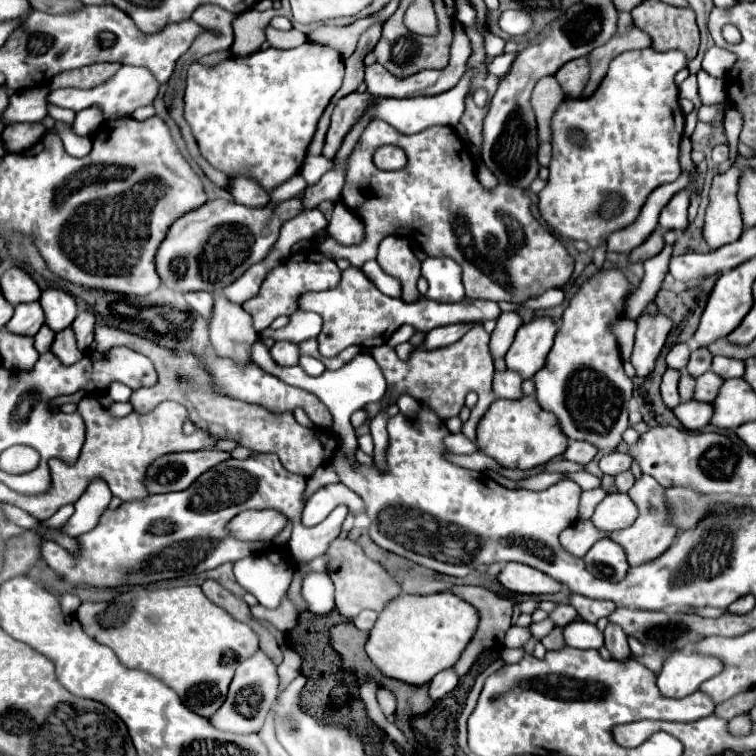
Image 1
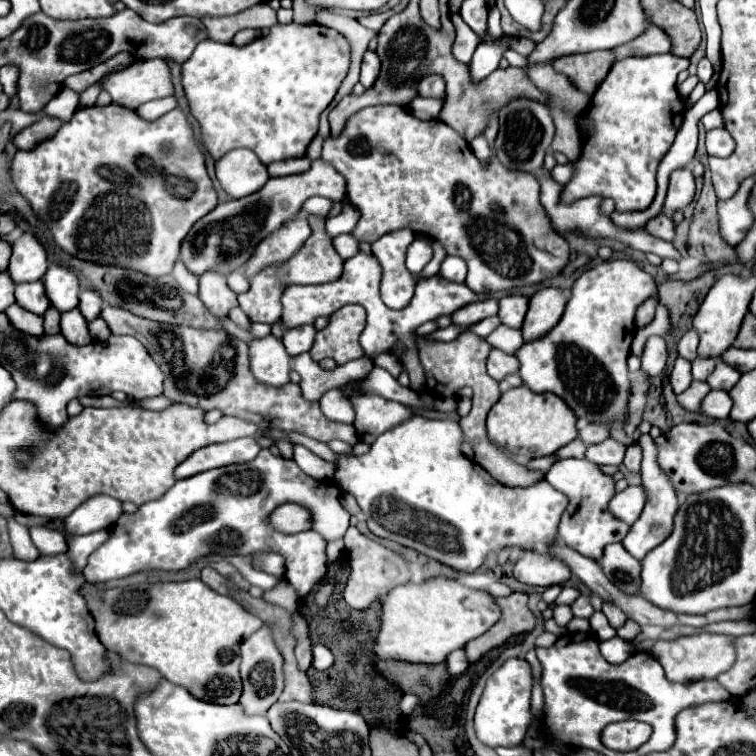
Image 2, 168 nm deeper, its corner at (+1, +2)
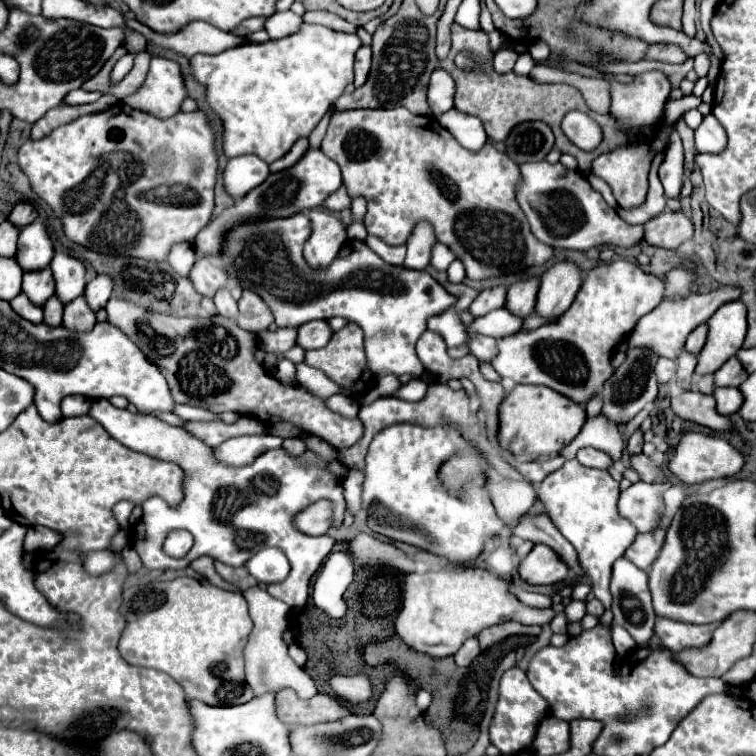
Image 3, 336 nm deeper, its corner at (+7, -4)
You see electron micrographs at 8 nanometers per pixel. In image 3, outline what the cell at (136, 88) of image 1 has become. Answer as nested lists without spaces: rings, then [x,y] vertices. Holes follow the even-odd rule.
[[[153,57],[143,87],[135,95],[127,97],[125,103],[157,119],[167,119],[179,113],[185,99],[187,89],[181,65],[163,57]]]

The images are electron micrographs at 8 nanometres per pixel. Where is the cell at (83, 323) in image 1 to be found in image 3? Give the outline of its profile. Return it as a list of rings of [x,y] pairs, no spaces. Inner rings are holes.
[[[95,275],[87,287],[85,287],[85,299],[93,311],[99,311],[105,307],[113,291],[113,283],[109,275]]]

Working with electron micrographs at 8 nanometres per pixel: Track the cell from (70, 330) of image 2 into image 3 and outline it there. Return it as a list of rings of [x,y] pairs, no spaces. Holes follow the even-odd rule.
[[[83,295],[65,305],[63,325],[71,331],[91,331],[93,329],[95,311],[91,311],[91,307],[87,307],[87,301]]]

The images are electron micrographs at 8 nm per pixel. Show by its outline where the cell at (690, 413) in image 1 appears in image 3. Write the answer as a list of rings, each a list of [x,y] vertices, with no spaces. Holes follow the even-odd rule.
[[[717,387],[713,395],[721,415],[733,415],[739,411],[739,405],[743,405],[743,393],[737,387]]]

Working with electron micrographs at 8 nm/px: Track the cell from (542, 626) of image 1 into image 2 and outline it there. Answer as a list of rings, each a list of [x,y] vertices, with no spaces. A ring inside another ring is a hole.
[[[557,605],[557,607],[553,609],[553,619],[555,619],[555,623],[557,623],[557,625],[565,627],[565,625],[573,619],[571,607],[569,607],[569,605]]]

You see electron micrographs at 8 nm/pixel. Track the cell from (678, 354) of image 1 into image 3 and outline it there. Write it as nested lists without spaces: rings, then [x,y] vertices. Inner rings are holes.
[[[703,323],[703,325],[699,325],[699,327],[695,327],[693,331],[691,331],[691,335],[687,337],[687,351],[689,353],[699,353],[701,349],[703,349],[703,345],[705,345],[705,341],[707,341],[707,325]]]

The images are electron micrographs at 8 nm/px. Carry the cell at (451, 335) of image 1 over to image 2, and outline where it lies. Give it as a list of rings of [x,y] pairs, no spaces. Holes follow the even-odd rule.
[[[489,297],[485,301],[471,303],[471,305],[465,305],[465,309],[461,307],[457,313],[451,315],[451,319],[453,319],[453,325],[471,327],[477,321],[481,321],[485,317],[491,317],[491,315],[497,315],[497,299],[493,299],[493,297]]]

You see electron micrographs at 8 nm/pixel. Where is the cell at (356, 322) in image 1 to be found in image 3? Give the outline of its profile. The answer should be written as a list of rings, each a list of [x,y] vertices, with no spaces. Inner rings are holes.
[[[295,213],[287,219],[259,219],[259,223],[239,223],[239,227],[231,227],[231,235],[223,241],[221,261],[239,283],[251,291],[255,291],[271,309],[277,319],[277,327],[299,327],[313,319],[329,319],[329,317],[345,317],[357,323],[365,331],[365,353],[369,361],[369,369],[377,375],[405,375],[411,373],[421,377],[425,371],[415,350],[417,339],[425,331],[425,323],[429,315],[439,315],[455,303],[455,297],[449,295],[427,271],[411,271],[403,265],[391,267],[379,255],[375,255],[363,241],[347,239],[341,247],[335,261],[325,269],[313,269],[303,259],[303,243],[311,235],[311,221],[305,213]]]

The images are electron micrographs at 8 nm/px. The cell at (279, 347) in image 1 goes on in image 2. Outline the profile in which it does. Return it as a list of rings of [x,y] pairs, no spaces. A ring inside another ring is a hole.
[[[303,325],[303,327],[297,327],[297,329],[287,329],[285,335],[283,335],[283,345],[285,345],[285,351],[289,353],[289,357],[297,357],[305,351],[311,349],[313,345],[313,339],[315,339],[315,327],[313,325]]]

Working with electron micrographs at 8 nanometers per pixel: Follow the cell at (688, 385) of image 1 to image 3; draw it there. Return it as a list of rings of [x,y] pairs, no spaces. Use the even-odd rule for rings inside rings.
[[[683,391],[675,397],[671,397],[671,409],[687,421],[699,423],[703,427],[709,427],[713,431],[735,431],[735,425],[731,423],[729,417],[719,415],[715,411],[715,397],[705,395],[705,393],[693,393],[693,391]]]

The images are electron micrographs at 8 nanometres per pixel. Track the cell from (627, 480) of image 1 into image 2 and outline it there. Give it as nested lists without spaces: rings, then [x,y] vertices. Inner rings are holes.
[[[629,445],[627,447],[627,453],[625,453],[623,467],[629,473],[639,473],[639,463],[641,463],[641,447],[639,445]]]

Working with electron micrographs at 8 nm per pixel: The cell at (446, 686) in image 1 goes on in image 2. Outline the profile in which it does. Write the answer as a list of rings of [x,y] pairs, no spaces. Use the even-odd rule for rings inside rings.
[[[457,649],[457,651],[453,651],[447,657],[447,673],[449,673],[451,679],[463,675],[467,667],[469,667],[469,663],[467,663],[467,657],[465,657],[465,651],[463,649]]]

